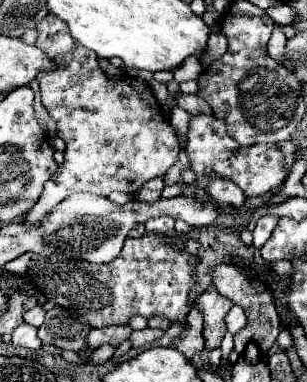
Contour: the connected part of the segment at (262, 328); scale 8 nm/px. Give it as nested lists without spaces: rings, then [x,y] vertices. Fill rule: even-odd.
[[[216,265],[212,271],[210,271],[212,279],[214,279],[214,287],[218,289],[220,295],[232,299],[236,305],[244,307],[246,311],[246,317],[248,317],[248,323],[242,331],[238,331],[234,335],[234,349],[238,351],[238,355],[242,355],[244,347],[248,341],[256,341],[264,353],[268,353],[268,349],[274,345],[276,337],[278,337],[278,331],[280,331],[280,315],[276,311],[276,303],[274,303],[274,295],[272,291],[268,289],[266,283],[262,283],[260,279],[256,277],[250,277],[246,273],[242,273],[238,267],[234,265]]]

